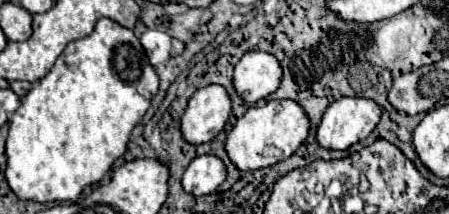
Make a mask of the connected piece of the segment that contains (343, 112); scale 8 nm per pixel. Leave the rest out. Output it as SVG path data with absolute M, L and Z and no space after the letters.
M339 98L335 100L317 128L317 140L327 150L347 150L355 142L363 142L379 124L381 106L371 98Z

